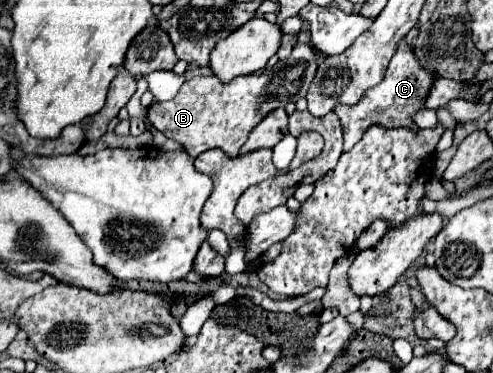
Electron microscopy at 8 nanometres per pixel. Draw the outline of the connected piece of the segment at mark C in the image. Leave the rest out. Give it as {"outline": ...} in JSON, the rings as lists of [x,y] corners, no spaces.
{"outline":[[[405,39],[399,43],[399,49],[395,53],[395,57],[391,59],[389,67],[387,67],[387,73],[385,73],[385,79],[371,87],[363,99],[355,105],[355,107],[347,107],[347,105],[339,105],[335,109],[335,113],[339,115],[341,119],[341,127],[343,127],[343,151],[349,151],[361,137],[363,133],[371,127],[371,125],[383,125],[383,127],[413,127],[415,123],[411,121],[411,115],[419,109],[425,109],[425,99],[427,99],[427,93],[433,85],[433,79],[435,75],[425,71],[415,55],[413,55],[413,49],[407,47]]]}

